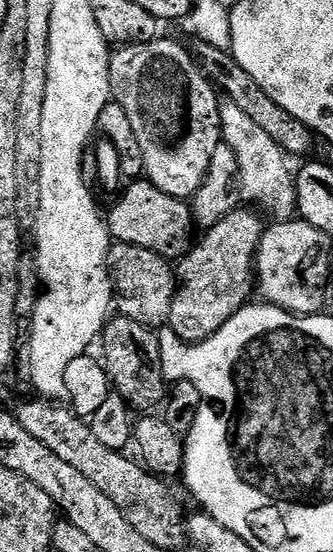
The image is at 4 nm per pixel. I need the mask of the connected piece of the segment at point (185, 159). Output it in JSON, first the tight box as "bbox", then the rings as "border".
{"bbox":[109,37,223,200],"border":[[[164,37],[152,39],[150,43],[118,46],[109,56],[109,89],[115,102],[123,105],[135,128],[135,137],[139,137],[139,149],[143,149],[144,178],[171,197],[192,200],[211,169],[215,149],[223,140],[219,91],[205,76],[190,48],[188,51],[183,44]]]}

